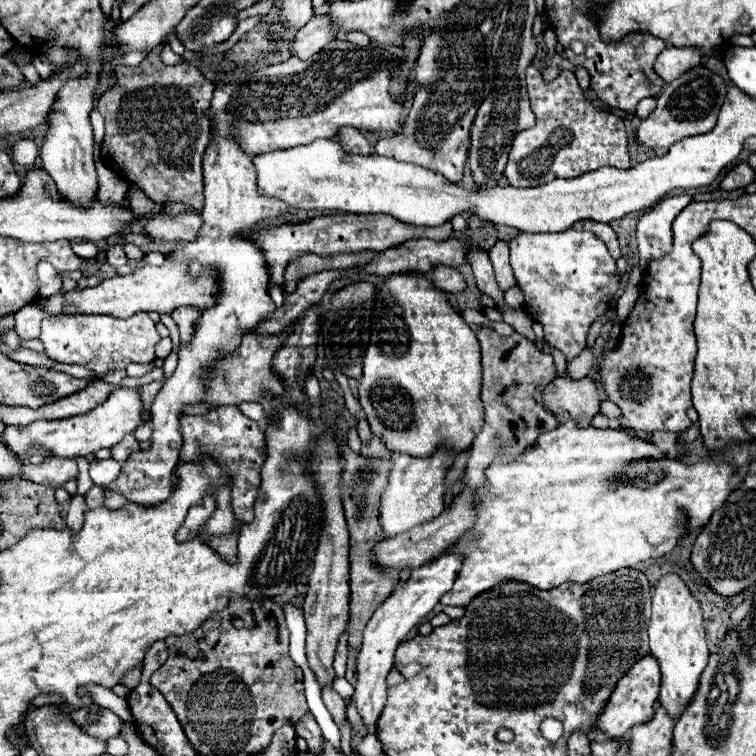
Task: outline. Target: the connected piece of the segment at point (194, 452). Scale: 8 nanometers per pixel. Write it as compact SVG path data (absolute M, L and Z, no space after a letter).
M219 406L217 410L205 416L185 416L183 418L183 448L181 448L181 462L199 460L201 454L211 456L233 476L233 512L239 522L253 520L253 502L257 500L259 490L259 472L265 462L265 434L261 426L241 414L237 406Z

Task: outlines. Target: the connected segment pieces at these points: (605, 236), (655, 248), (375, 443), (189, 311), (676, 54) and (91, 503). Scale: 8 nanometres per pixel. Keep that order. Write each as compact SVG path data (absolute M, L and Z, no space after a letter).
M585 220L585 222L579 222L573 226L575 230L589 230L593 232L595 236L599 236L607 248L609 248L609 254L617 260L621 256L621 250L619 250L619 242L617 242L617 234L613 232L613 228L609 224L601 224L601 222L593 222L593 220Z
M691 194L669 196L653 206L637 224L639 242L639 268L647 270L653 260L663 258L673 246L671 224L677 214L691 202Z
M373 436L373 440L369 442L369 444L363 444L363 448L361 448L361 454L365 456L365 458L375 458L375 460L389 460L389 450L385 448L385 444L377 438L377 436Z
M179 308L171 316L173 316L175 324L179 326L181 340L183 342L191 340L191 324L195 324L195 316L199 316L199 310L197 308Z
M667 46L655 60L655 72L665 80L671 82L679 78L687 68L693 68L699 64L703 58L701 50L687 46L687 48L677 48L677 46Z
M93 486L87 494L85 494L85 502L89 508L97 508L97 506L103 506L105 502L105 490L101 486Z

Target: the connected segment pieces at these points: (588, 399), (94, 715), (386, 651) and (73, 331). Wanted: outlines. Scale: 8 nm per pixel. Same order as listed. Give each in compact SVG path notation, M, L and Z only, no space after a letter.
M569 374L555 378L547 386L545 400L559 422L577 420L583 426L593 420L601 404L601 398L597 396L597 380L589 376L573 380Z
M91 704L91 708L83 708L79 712L75 712L75 716L71 716L71 720L85 730L85 720L89 720L89 734L99 738L99 740L109 740L111 736L119 734L123 728L123 720L113 714L107 708L101 708L99 704Z
M445 552L439 558L433 558L433 560L425 562L423 566L415 568L411 572L411 576L399 588L395 588L391 592L391 596L375 610L373 618L365 626L363 648L357 656L357 686L355 686L353 700L355 700L355 706L361 714L361 718L367 724L377 724L383 704L387 702L385 678L387 678L389 670L393 668L395 648L409 634L409 630L415 624L419 624L419 620L423 620L433 610L433 606L439 602L439 598L453 588L453 582L461 570L463 560L465 560L463 554L459 554L459 552Z
M139 312L127 320L113 318L113 316L47 316L41 322L41 336L39 340L45 344L45 354L55 362L65 364L79 364L97 374L97 378L103 378L107 372L125 368L131 362L153 362L155 360L155 346L161 340L161 336L155 330L155 322L147 316L147 312Z

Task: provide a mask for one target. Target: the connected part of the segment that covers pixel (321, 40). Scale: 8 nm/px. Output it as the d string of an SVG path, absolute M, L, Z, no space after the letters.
M329 14L323 16L313 16L293 38L291 42L291 52L293 56L299 56L307 60L315 52L319 52L323 46L327 46L331 40L335 40L335 30L331 28L331 18Z

